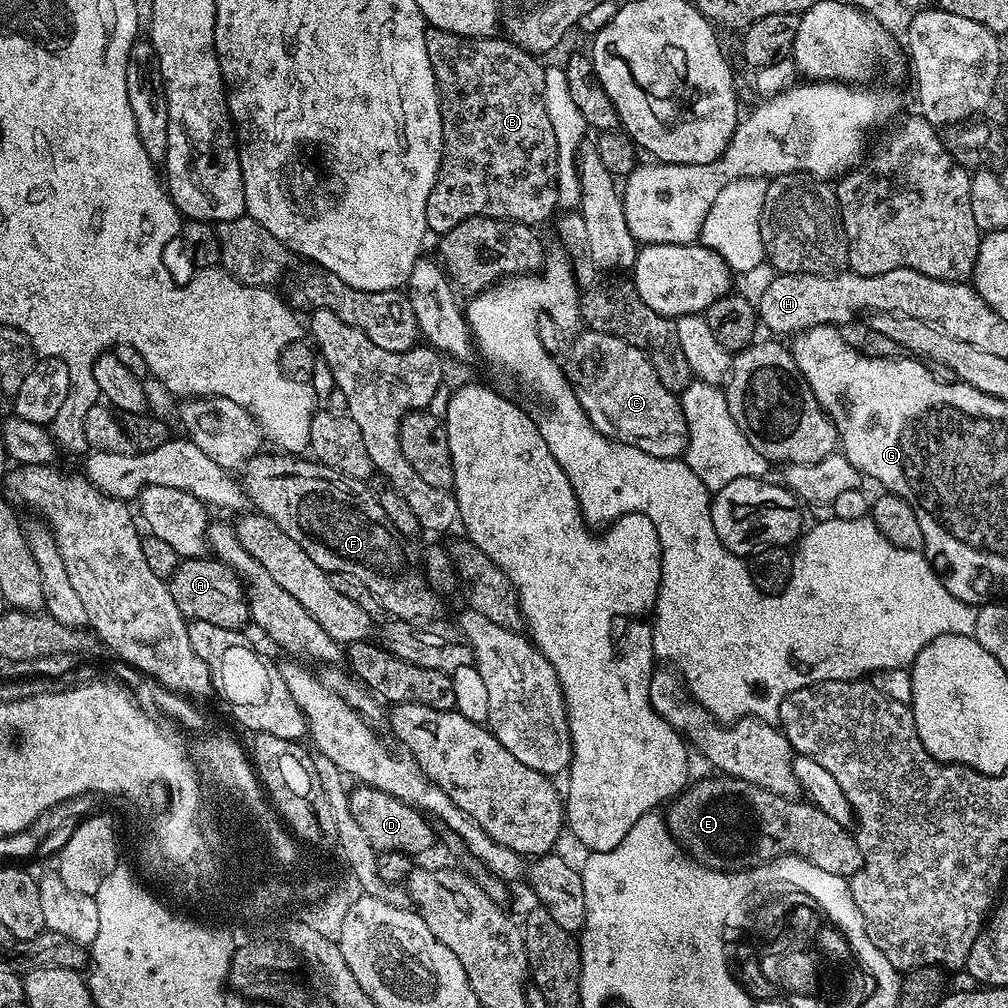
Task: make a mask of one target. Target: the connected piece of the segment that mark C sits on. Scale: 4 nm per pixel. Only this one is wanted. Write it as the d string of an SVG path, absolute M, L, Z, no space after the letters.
M592 329L583 332L574 338L577 339L571 344L562 367L570 390L579 400L591 424L603 436L632 445L651 457L677 459L685 451L688 441L686 422L677 395L662 385L648 356L633 344L624 342L622 336L602 334Z

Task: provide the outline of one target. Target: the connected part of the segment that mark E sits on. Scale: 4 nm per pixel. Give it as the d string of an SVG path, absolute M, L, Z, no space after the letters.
M711 774L705 780L689 783L688 787L667 805L666 819L672 836L680 847L687 850L692 859L710 868L726 872L738 872L752 868L752 856L760 858L794 855L801 856L806 862L834 874L851 878L859 870L864 859L856 845L856 837L847 827L824 814L811 802L800 798L779 796L762 786L754 786L745 780L723 774Z

